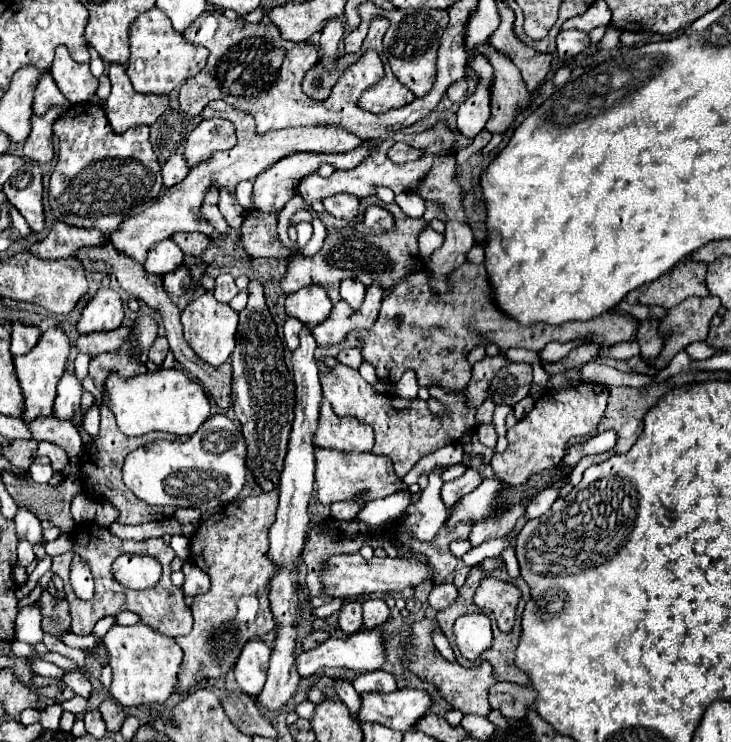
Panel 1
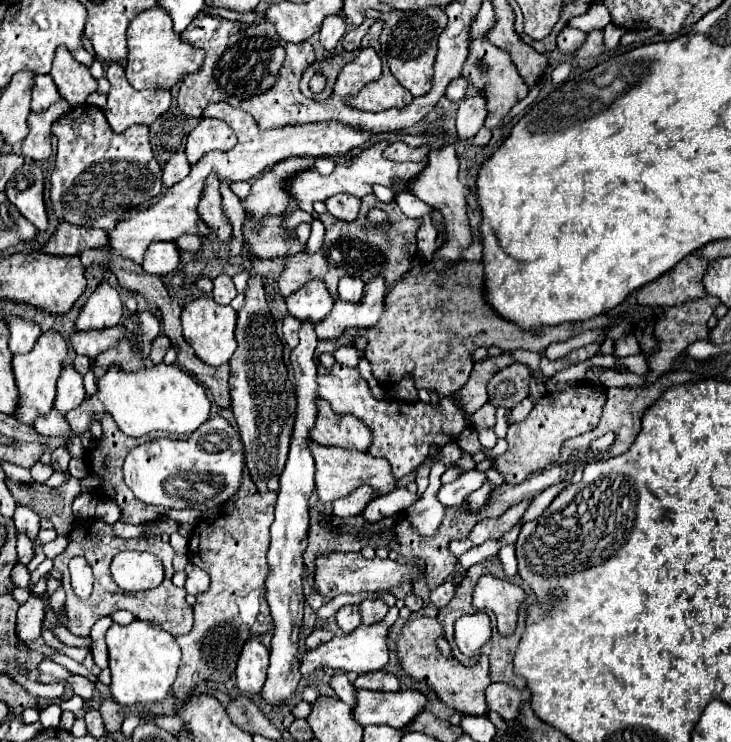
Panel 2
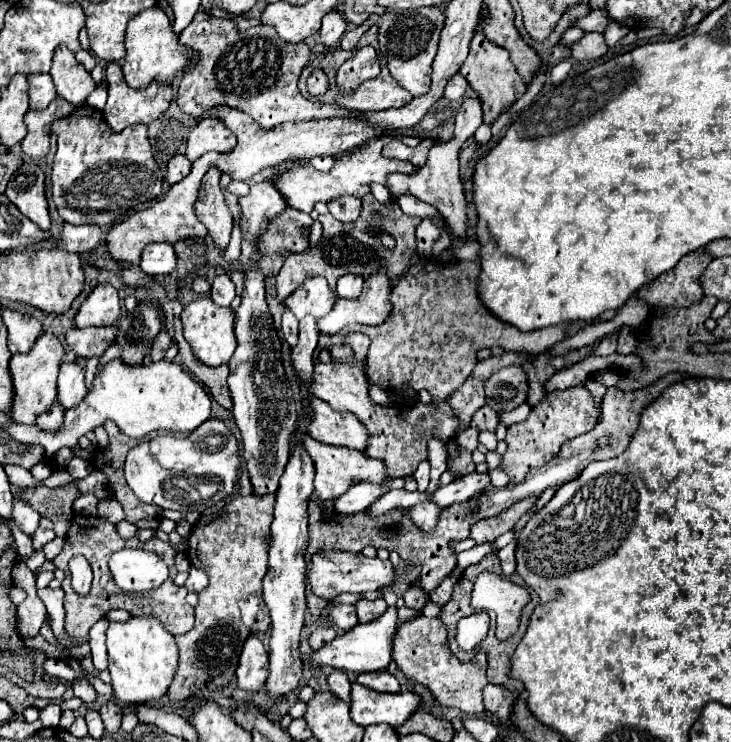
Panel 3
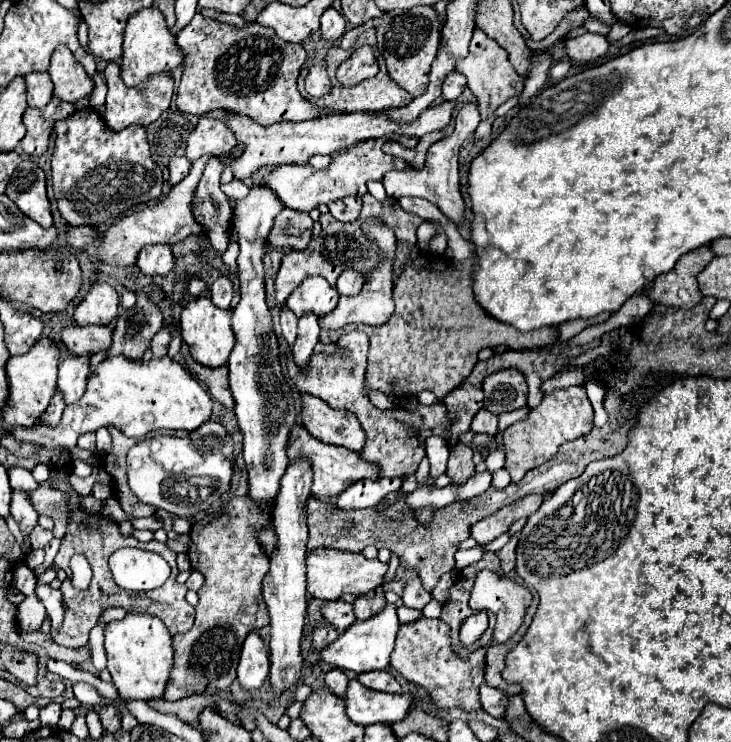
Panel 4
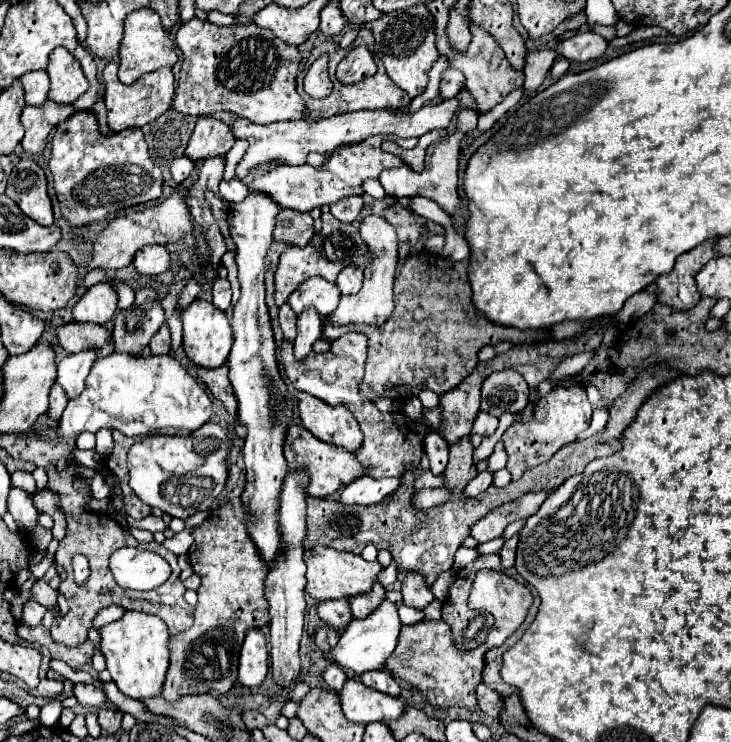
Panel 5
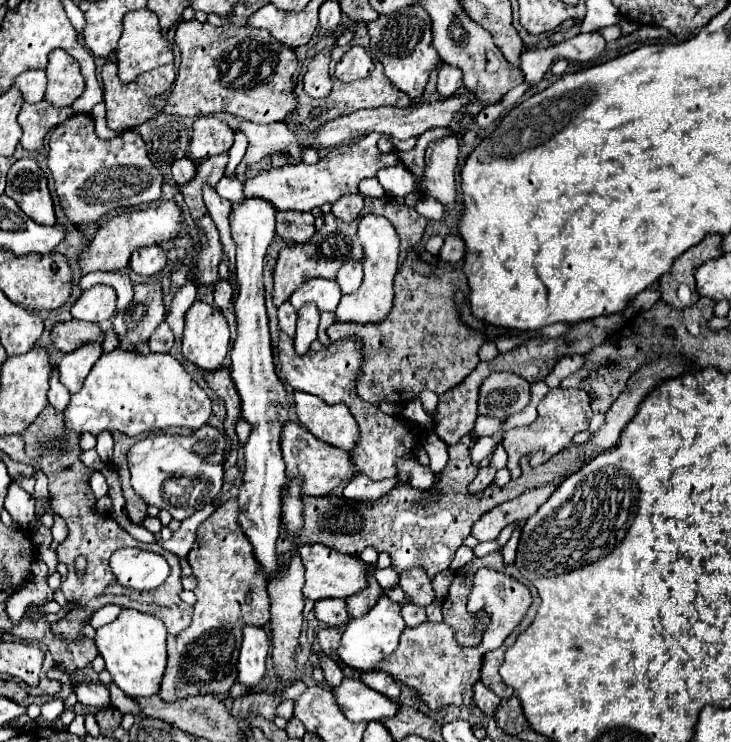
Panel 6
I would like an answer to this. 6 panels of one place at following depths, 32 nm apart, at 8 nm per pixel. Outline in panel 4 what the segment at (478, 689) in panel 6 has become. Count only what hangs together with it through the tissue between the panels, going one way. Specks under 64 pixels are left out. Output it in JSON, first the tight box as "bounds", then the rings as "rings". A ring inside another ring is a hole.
{"bounds":[480,684,510,720],"rings":[[[488,684],[480,686],[480,702],[482,702],[482,708],[484,708],[484,712],[492,714],[494,718],[504,720],[504,712],[508,708],[508,700],[510,700],[510,696],[506,692],[496,690],[496,688],[488,686]]]}

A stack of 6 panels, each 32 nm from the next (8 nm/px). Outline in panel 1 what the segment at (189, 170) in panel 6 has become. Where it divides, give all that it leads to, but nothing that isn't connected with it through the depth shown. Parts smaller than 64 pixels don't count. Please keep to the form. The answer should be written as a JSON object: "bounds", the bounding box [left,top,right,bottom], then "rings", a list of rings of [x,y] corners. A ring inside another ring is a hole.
{"bounds":[162,154,188,188],"rings":[[[174,154],[172,158],[166,160],[166,164],[162,166],[162,180],[164,180],[164,186],[170,188],[178,182],[182,182],[188,174],[188,166],[186,166],[186,160],[182,154]]]}

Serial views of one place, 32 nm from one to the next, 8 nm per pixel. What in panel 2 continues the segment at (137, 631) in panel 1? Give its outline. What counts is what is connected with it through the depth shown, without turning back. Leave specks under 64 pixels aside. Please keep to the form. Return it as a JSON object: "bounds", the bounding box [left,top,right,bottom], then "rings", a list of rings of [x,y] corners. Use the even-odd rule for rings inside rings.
{"bounds":[106,620,182,706],"rings":[[[136,620],[128,626],[112,624],[106,632],[106,644],[112,670],[110,692],[118,704],[132,706],[162,702],[172,692],[182,652],[176,640],[168,632],[160,630],[160,626],[148,624],[144,620]]]}

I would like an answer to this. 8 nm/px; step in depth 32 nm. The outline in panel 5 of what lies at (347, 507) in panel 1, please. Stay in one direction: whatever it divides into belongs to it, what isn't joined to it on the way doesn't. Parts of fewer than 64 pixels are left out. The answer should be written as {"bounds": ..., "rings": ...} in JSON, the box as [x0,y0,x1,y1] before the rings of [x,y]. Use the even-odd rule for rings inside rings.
{"bounds":[340,476,400,506],"rings":[[[364,476],[344,488],[344,492],[340,494],[340,504],[344,504],[344,506],[372,506],[372,504],[382,502],[398,486],[400,486],[400,478],[372,480],[370,476]]]}

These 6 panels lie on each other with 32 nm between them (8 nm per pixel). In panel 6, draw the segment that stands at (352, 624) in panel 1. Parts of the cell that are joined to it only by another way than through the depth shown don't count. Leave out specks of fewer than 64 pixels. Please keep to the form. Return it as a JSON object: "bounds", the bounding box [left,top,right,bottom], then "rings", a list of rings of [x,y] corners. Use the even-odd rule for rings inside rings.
{"bounds":[314,600,350,628],"rings":[[[320,600],[314,606],[314,614],[320,622],[326,622],[328,626],[334,628],[344,626],[350,620],[346,610],[346,600]]]}

